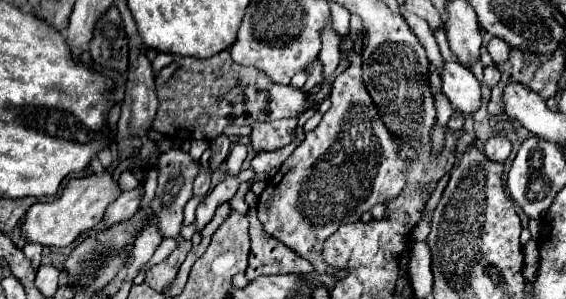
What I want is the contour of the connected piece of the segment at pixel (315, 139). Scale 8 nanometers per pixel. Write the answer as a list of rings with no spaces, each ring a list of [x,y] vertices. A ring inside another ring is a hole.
[[[355,45],[347,53],[347,57],[349,57],[349,67],[341,75],[337,75],[333,81],[331,95],[329,95],[329,101],[331,101],[329,111],[323,115],[321,123],[311,133],[305,133],[303,143],[289,155],[289,159],[281,165],[281,169],[267,181],[267,187],[263,189],[257,201],[259,221],[263,225],[263,231],[269,237],[275,237],[277,241],[293,249],[297,255],[305,257],[309,263],[313,263],[317,273],[327,273],[337,279],[347,277],[349,271],[335,269],[323,261],[321,249],[323,249],[325,239],[333,235],[341,225],[359,221],[361,215],[371,211],[375,205],[391,203],[405,187],[407,173],[411,165],[415,163],[415,159],[399,155],[401,145],[381,121],[381,115],[363,85],[361,53],[355,53]]]

